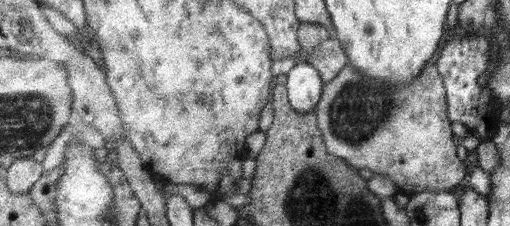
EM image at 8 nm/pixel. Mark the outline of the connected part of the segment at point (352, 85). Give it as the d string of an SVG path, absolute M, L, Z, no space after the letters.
M428 61L419 77L401 87L385 85L383 81L367 77L349 63L331 82L324 84L324 92L315 112L329 154L345 158L355 168L370 169L375 175L389 176L399 191L414 196L427 190L451 191L469 173L467 165L455 154L457 147L453 143L448 109L444 79L436 61Z

